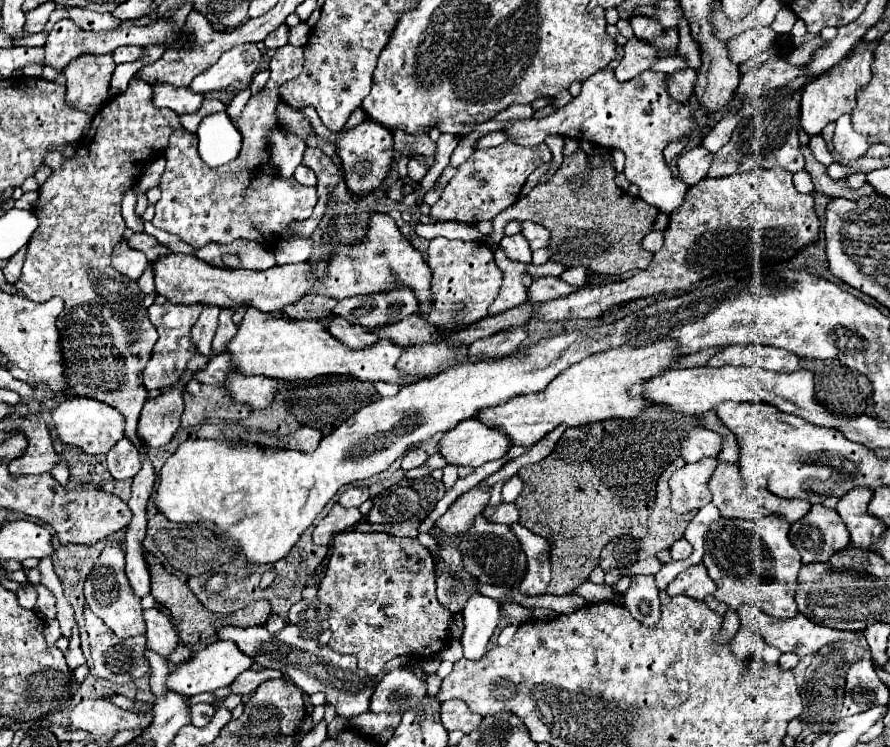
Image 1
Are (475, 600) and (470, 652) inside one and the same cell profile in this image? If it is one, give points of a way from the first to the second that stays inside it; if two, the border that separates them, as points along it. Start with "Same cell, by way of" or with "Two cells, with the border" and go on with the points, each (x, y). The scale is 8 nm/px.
Same cell, by way of (482, 613), (474, 648)

